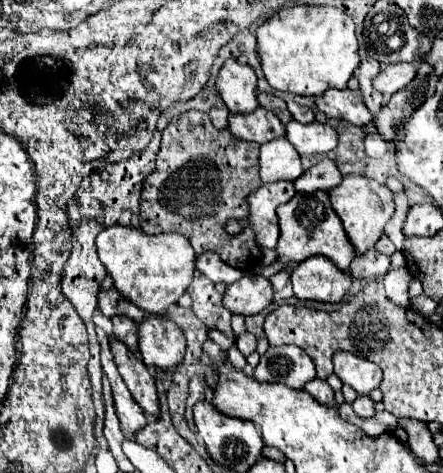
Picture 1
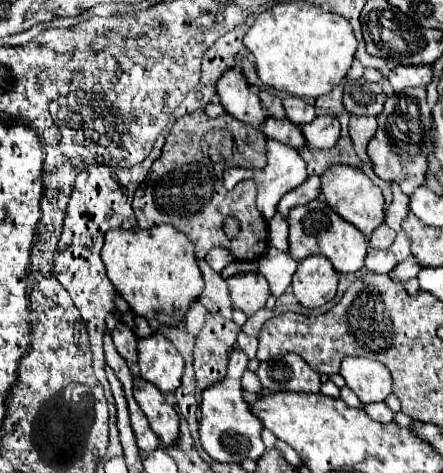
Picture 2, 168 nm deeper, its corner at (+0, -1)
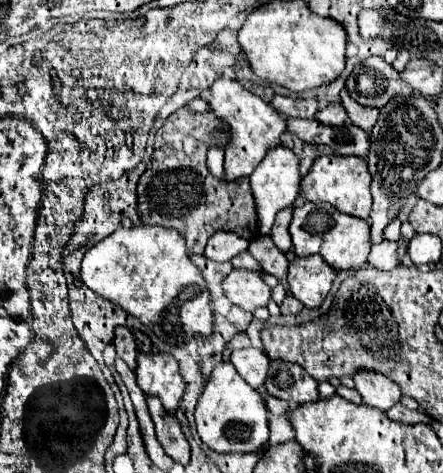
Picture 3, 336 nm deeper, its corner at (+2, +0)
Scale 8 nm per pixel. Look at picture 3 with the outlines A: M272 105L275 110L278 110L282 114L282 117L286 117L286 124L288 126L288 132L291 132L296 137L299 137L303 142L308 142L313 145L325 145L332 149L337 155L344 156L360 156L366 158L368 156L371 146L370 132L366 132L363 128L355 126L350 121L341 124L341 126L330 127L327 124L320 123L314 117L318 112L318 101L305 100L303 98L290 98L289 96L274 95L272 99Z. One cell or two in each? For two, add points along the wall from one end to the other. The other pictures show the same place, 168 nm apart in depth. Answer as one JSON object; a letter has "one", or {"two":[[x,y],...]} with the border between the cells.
{"A":{"two":[[313,117],[299,118],[286,119]]}}

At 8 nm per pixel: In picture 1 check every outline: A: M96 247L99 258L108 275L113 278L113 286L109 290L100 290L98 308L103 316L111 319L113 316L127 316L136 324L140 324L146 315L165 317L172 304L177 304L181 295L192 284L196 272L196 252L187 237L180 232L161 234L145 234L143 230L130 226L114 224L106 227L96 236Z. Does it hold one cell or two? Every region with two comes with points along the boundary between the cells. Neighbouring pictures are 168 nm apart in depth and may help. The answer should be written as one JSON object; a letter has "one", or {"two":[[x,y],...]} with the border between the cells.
{"A":{"two":[[114,286],[130,301],[145,315]]}}

